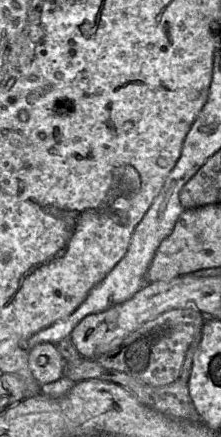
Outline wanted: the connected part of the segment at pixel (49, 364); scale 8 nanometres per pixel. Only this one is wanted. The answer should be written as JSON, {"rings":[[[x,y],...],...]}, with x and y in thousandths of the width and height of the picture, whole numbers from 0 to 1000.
{"rings":[[[226,783],[172,787],[131,803],[131,842],[181,881],[276,867],[294,828],[253,789]]]}

